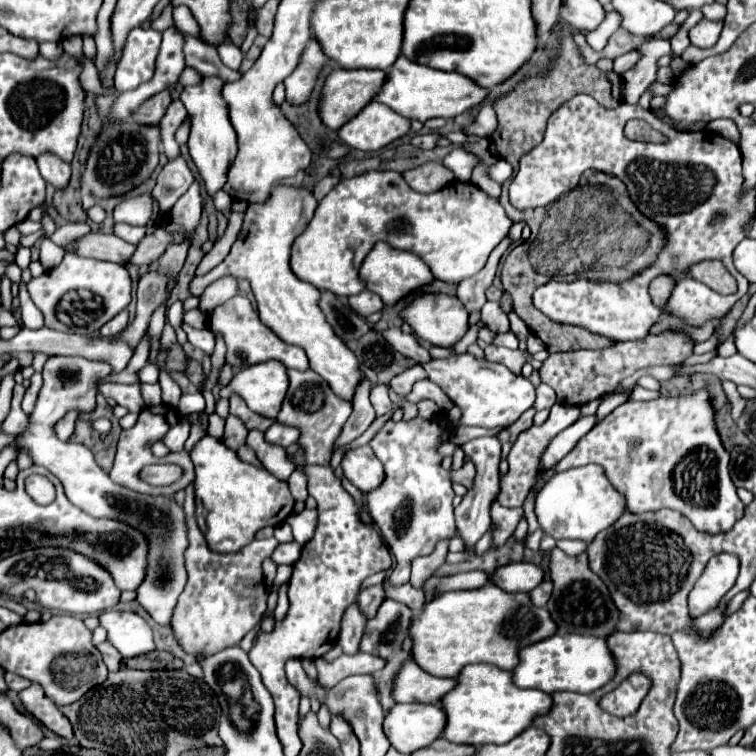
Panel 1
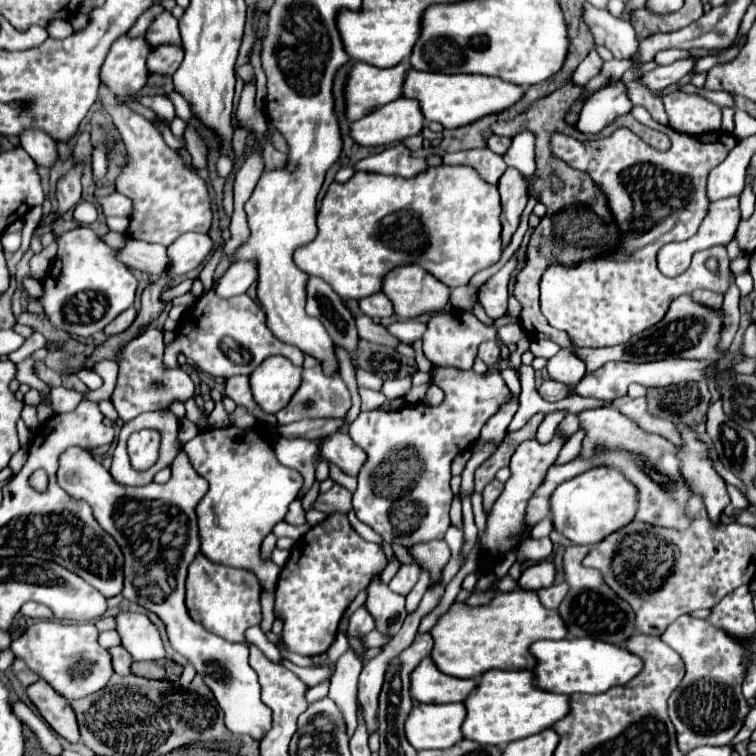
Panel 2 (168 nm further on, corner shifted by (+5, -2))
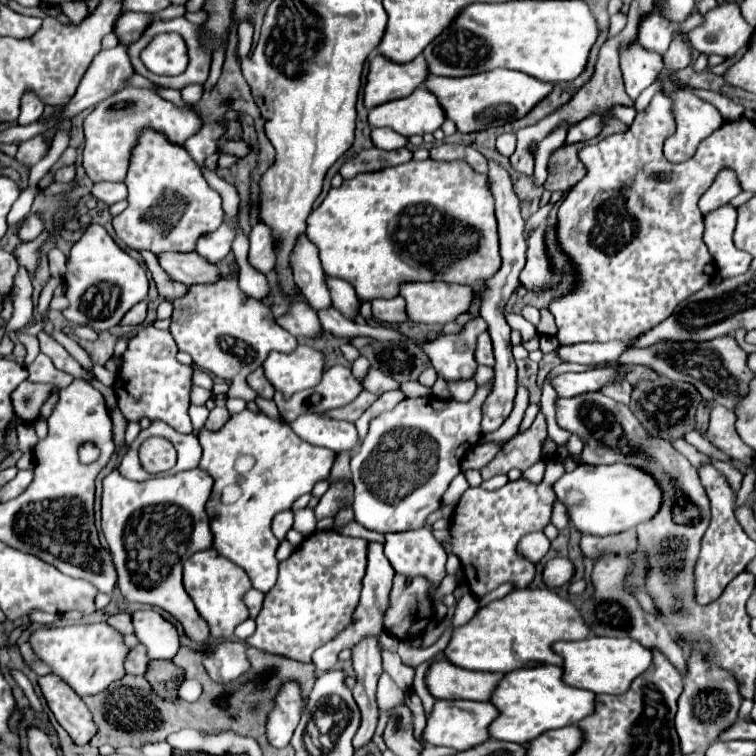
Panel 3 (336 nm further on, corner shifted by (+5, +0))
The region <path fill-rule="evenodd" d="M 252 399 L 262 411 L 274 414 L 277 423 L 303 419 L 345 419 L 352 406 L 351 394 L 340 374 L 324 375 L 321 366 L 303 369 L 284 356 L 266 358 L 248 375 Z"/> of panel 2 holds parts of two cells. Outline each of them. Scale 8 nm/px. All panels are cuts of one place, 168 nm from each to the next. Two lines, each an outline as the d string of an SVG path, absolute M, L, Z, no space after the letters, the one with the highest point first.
M284 356L266 358L248 375L252 399L262 411L276 415L296 393L302 370Z
M321 366L303 369L301 382L288 404L276 414L277 423L294 423L303 419L345 419L352 406L351 394L340 374L324 375Z

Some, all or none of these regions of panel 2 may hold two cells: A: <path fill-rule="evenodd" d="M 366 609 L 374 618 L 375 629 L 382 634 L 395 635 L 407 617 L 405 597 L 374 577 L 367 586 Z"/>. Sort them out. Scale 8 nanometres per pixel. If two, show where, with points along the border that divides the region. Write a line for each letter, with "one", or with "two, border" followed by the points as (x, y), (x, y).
A: one

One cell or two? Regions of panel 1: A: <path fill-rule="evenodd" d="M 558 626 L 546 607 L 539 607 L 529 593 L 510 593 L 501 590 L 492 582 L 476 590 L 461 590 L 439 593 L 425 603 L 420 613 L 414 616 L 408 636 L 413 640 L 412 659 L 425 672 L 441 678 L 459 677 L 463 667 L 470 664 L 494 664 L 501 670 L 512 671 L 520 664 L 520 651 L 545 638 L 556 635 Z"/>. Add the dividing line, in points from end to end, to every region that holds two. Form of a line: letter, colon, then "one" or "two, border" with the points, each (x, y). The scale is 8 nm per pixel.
A: one

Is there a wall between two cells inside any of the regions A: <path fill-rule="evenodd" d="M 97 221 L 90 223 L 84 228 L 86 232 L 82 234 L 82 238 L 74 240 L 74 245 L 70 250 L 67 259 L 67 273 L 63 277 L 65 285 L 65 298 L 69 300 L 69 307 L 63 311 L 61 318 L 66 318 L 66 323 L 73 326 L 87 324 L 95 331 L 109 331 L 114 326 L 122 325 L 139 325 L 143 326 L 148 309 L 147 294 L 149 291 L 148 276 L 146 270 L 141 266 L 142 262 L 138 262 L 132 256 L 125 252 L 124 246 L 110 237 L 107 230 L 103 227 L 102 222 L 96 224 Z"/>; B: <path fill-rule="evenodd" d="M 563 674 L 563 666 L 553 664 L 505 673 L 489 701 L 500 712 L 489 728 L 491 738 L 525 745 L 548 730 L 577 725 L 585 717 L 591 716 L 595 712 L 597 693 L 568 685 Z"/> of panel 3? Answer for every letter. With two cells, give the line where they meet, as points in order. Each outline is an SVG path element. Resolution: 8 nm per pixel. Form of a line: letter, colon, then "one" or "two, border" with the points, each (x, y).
A: two, border (146, 299), (136, 303), (121, 318), (121, 323)
B: one

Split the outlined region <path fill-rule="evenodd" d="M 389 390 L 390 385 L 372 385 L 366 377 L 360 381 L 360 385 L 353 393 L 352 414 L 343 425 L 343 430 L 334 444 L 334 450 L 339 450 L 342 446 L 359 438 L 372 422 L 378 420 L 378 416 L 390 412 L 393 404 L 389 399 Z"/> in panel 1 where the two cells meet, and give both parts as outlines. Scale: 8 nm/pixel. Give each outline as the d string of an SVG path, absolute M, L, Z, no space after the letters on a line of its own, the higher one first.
M366 377L356 387L352 399L352 414L343 425L343 430L334 444L334 450L339 450L342 446L359 438L371 426L372 422L378 420L370 402L371 388L372 382Z
M378 384L372 385L370 393L370 402L375 410L376 416L383 416L393 408L392 401L389 399L390 385Z

